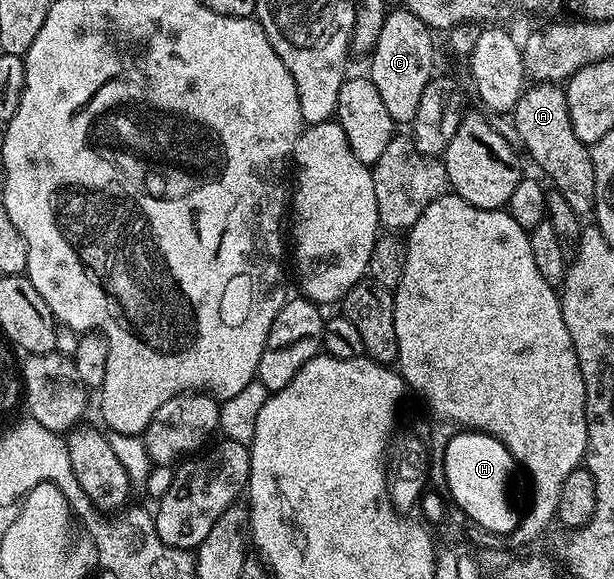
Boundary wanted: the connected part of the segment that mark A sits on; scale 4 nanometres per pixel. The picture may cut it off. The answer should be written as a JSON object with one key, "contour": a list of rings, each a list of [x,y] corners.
{"contour":[[[533,83],[522,92],[511,111],[517,137],[525,144],[529,157],[553,180],[552,188],[567,199],[571,211],[592,214],[595,209],[595,167],[590,146],[584,145],[571,127],[564,88],[557,83]]]}

